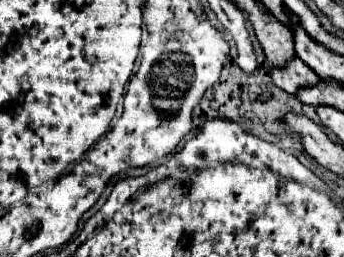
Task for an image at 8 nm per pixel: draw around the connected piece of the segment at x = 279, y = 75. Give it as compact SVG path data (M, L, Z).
M297 57L285 69L271 69L271 79L277 87L281 87L283 91L287 91L291 95L297 95L297 91L303 87L315 87L321 81L313 73L313 69L309 69Z

